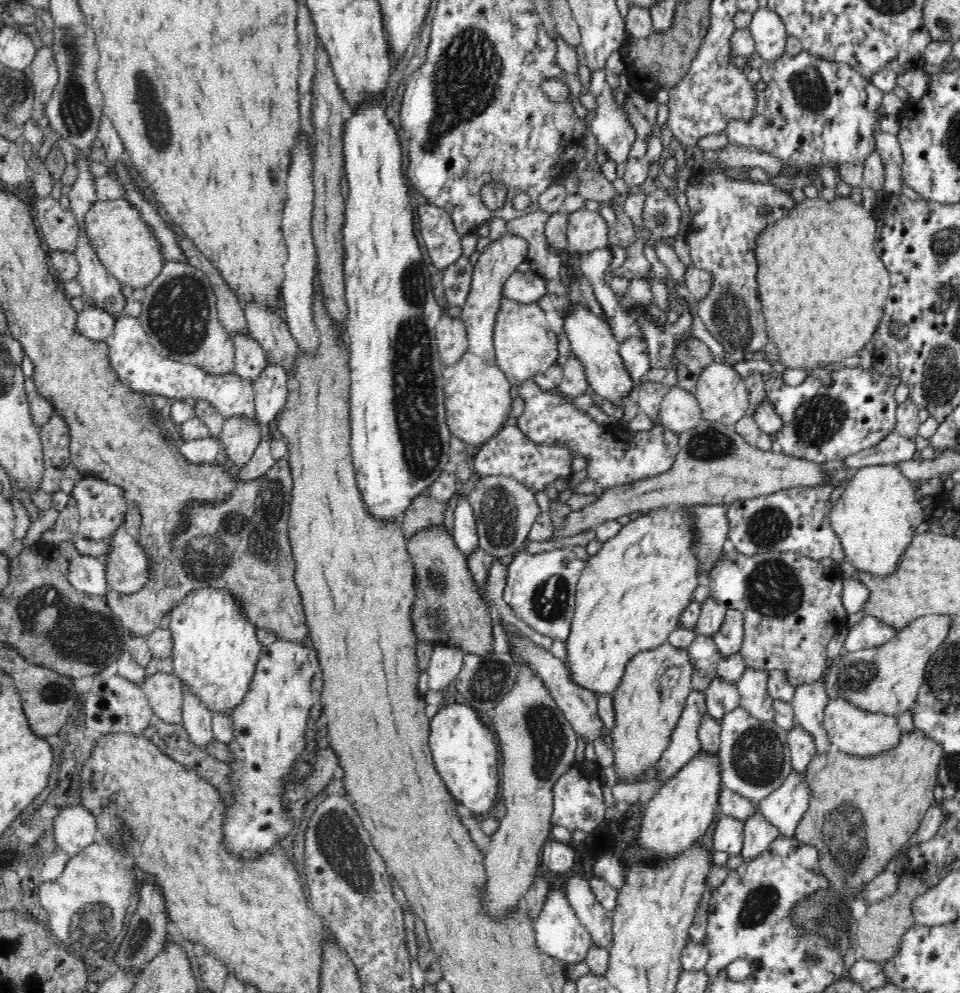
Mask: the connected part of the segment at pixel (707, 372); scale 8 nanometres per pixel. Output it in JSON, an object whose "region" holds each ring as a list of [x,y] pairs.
{"region":[[[730,361],[713,362],[700,373],[697,380],[696,390],[693,393],[702,411],[702,419],[721,422],[725,425],[735,425],[744,415],[749,407],[749,392],[742,375],[730,366]]]}

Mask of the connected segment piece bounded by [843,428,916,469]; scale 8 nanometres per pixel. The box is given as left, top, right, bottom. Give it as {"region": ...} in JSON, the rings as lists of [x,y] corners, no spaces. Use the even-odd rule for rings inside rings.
{"region":[[[892,429],[876,446],[866,448],[844,458],[843,462],[851,469],[859,469],[879,464],[896,464],[912,460],[916,454],[916,443]]]}

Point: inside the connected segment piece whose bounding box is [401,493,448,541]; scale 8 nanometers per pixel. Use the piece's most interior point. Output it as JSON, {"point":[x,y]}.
{"point":[425,512]}

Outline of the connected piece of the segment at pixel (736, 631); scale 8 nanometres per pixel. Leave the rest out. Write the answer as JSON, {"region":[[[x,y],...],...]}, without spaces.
{"region":[[[727,609],[723,628],[713,636],[714,643],[720,651],[721,658],[728,658],[734,652],[739,652],[744,635],[743,614],[739,610]]]}

